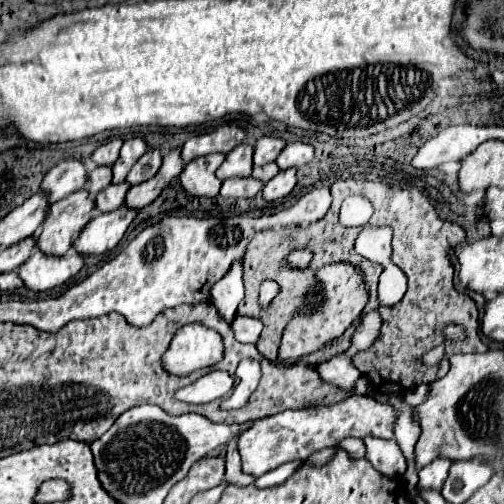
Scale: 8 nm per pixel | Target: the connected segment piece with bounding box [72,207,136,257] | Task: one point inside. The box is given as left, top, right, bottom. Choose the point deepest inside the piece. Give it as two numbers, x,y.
102,233

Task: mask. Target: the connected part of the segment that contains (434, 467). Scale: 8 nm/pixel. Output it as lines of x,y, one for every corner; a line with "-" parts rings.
436,459
430,465
422,467
418,471
420,487
424,487
424,489
442,489
442,485
444,485
444,481
448,477
450,465
452,465
450,459

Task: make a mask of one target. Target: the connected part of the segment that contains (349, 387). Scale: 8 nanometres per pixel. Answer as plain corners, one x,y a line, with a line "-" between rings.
346,351
346,353
340,353
338,357
322,363
318,367
320,377
326,383
334,383
334,385
338,385
338,387
354,393
354,383
361,376
361,373
358,369
354,369
354,365
350,365
350,357
352,355
354,355
352,351

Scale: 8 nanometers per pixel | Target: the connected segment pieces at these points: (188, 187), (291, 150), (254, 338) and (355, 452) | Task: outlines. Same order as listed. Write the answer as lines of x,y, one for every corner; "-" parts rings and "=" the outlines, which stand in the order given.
212,153
212,155
204,155
204,157
198,157
194,161
190,161
184,171
180,173
180,183
184,187
184,191
188,195
194,195
194,197
216,197
218,191
220,191
220,179
216,177
216,169
222,165
224,161
224,155
220,153
=
290,143
282,149
276,163
280,169
288,167
302,167
314,159
314,147
308,143
=
236,317
234,319
234,333
240,343
256,344
264,328
260,319
250,317
=
346,437
346,439
338,441
338,447
344,449
352,459
362,459
364,451
366,451
362,439
354,439
354,437

